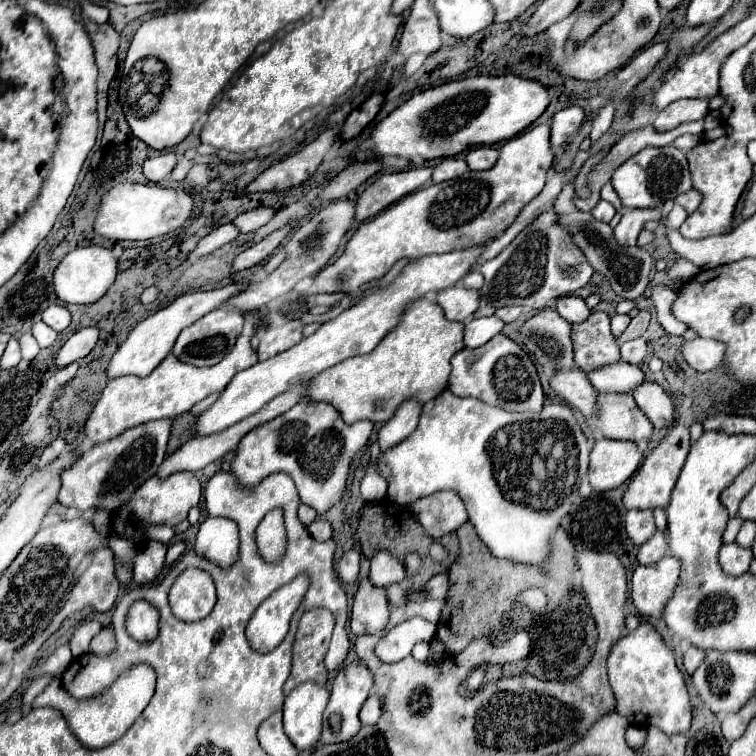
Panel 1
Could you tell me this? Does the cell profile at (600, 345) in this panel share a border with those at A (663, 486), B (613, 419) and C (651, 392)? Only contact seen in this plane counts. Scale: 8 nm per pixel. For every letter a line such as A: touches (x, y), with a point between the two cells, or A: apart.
A: apart
B: apart
C: apart

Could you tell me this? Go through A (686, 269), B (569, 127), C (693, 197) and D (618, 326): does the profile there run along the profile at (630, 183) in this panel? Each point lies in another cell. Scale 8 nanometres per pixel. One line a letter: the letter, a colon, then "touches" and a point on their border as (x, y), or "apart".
A: apart
B: apart
C: touches (682, 193)
D: apart

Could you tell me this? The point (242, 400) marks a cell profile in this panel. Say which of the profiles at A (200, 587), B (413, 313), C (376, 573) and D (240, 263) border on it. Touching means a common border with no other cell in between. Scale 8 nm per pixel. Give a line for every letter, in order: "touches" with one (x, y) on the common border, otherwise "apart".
A: apart
B: touches (376, 345)
C: apart
D: apart

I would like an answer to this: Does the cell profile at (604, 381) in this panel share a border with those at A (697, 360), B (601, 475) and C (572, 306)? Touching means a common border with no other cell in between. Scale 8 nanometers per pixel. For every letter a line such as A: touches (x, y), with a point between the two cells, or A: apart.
A: apart
B: apart
C: apart

